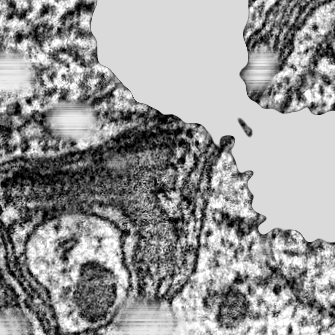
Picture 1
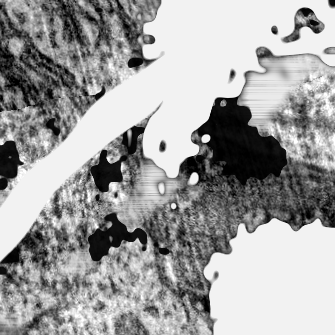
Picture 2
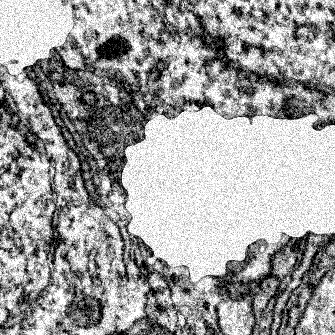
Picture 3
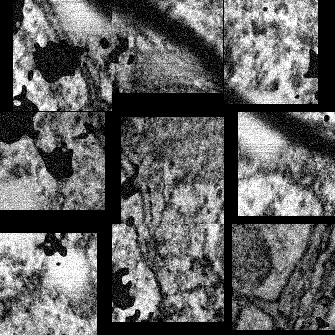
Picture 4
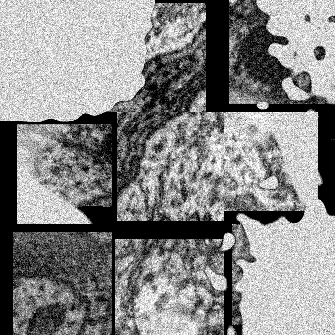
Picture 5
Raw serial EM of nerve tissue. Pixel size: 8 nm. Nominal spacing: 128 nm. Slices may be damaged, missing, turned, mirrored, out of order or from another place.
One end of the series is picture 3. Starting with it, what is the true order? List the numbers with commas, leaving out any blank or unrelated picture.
3, 4, 1, 2, 5

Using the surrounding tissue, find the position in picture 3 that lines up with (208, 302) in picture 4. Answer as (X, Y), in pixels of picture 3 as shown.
(200, 311)

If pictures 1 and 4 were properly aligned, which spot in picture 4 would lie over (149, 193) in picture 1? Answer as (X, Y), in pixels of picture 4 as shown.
(197, 177)

